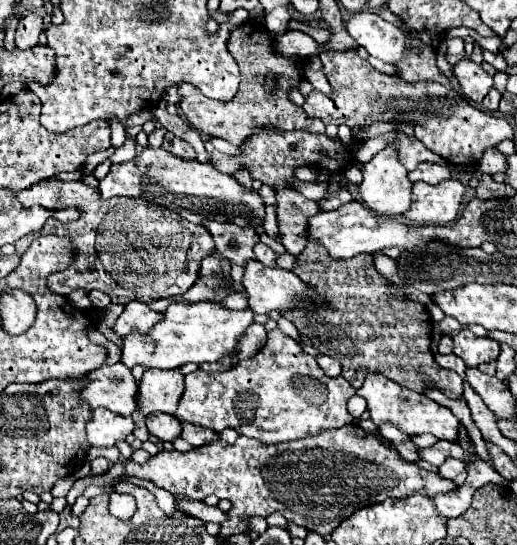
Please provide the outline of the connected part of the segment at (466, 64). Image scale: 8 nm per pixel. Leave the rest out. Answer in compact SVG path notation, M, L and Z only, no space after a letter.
M461 60L457 66L453 66L453 70L469 100L481 102L489 94L493 78L481 68L481 64L475 64L471 60Z

